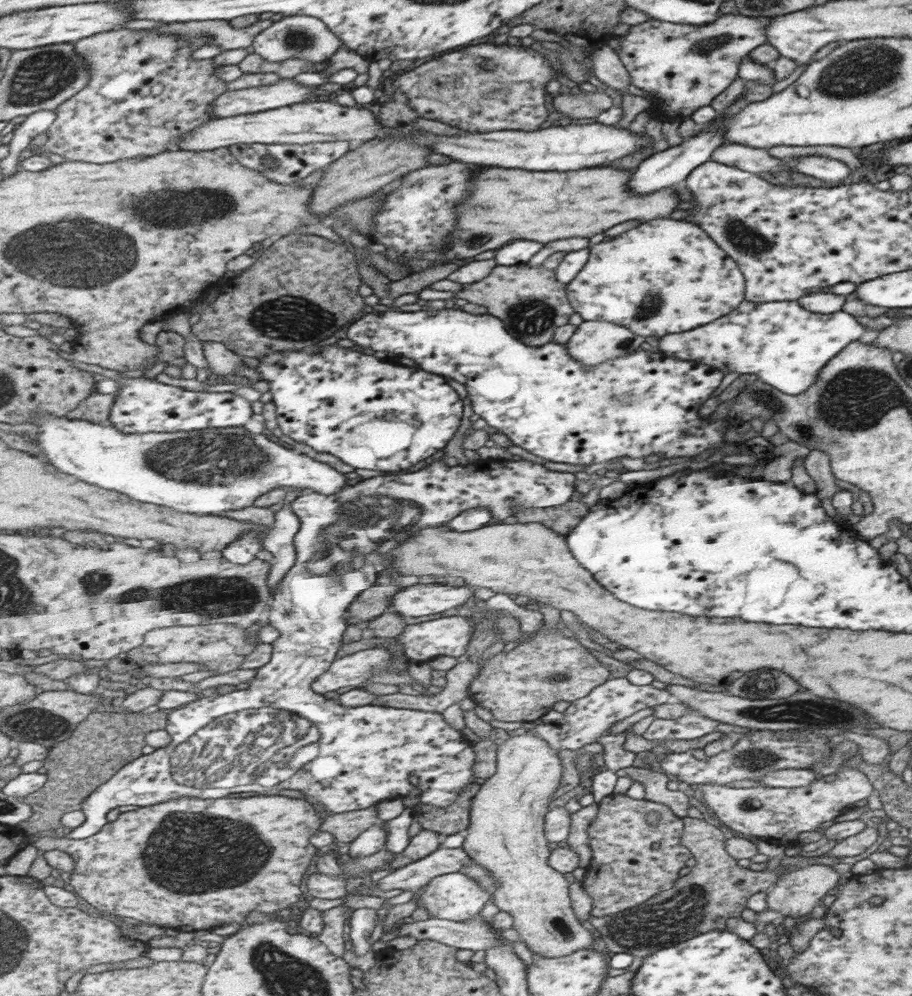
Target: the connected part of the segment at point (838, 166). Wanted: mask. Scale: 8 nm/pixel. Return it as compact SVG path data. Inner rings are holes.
M809 155L800 156L800 160L801 162L795 166L795 171L817 178L821 182L839 182L845 176L849 176L851 171L843 162L836 159L831 160L828 157L819 156L817 158L817 155Z

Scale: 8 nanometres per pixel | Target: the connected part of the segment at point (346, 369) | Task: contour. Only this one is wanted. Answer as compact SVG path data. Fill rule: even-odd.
M337 344L322 350L329 352L311 354L304 350L269 354L260 358L257 367L262 378L270 385L278 426L293 440L309 445L315 452L333 454L355 468L399 472L431 458L457 434L465 404L457 390L449 386L449 382L445 384L445 377L441 378L441 375L417 366L390 364L377 356L361 354Z

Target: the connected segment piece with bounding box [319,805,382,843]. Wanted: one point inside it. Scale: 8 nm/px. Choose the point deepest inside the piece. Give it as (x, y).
(348, 826)

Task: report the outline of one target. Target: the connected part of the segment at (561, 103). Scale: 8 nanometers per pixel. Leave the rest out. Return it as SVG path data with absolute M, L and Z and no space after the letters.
M579 91L577 96L561 94L552 98L552 106L559 114L567 118L593 118L601 111L607 110L611 105L611 99L601 91L583 92Z

